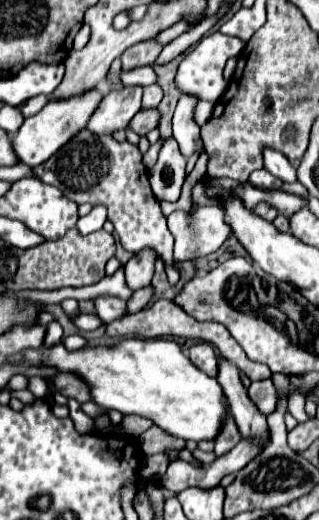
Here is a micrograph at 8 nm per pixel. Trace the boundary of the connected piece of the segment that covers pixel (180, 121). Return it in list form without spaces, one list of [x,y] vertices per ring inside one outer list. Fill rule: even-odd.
[[[181,95],[175,115],[173,115],[173,137],[177,139],[181,153],[189,159],[197,151],[203,151],[203,141],[199,135],[199,125],[193,121],[193,109],[197,99],[191,95]]]

